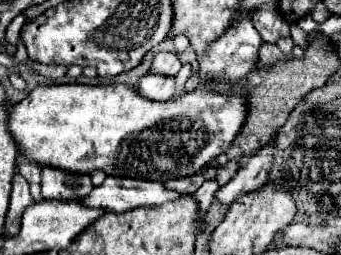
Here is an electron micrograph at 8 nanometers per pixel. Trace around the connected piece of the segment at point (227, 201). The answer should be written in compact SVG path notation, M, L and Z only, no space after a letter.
M266 145L256 155L248 157L242 163L242 167L238 169L238 173L224 187L220 187L216 191L214 201L220 207L228 209L240 195L258 191L266 183L266 175L268 175L270 163L272 163L272 145Z

